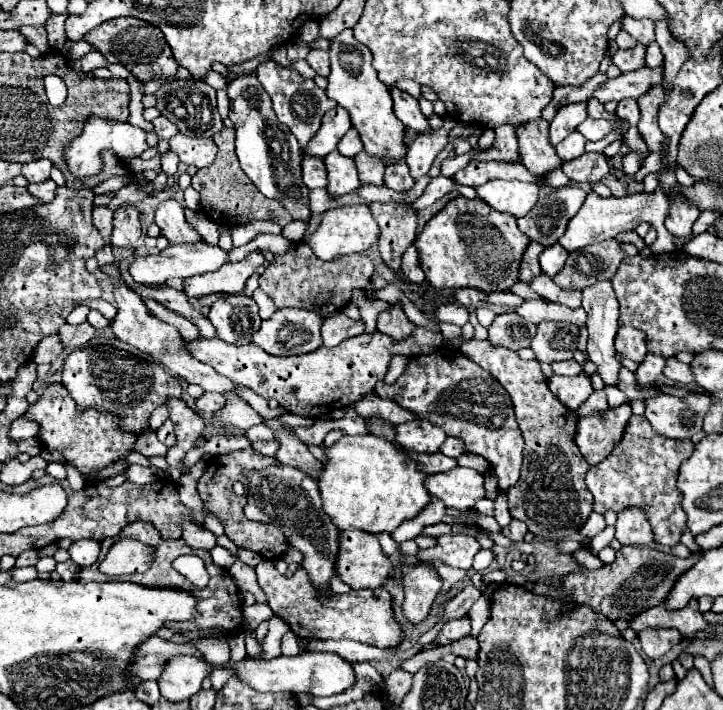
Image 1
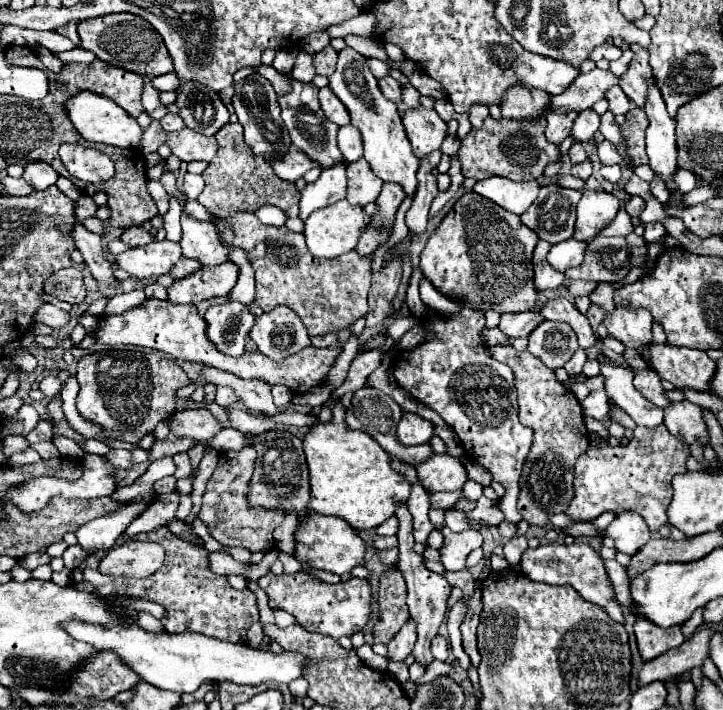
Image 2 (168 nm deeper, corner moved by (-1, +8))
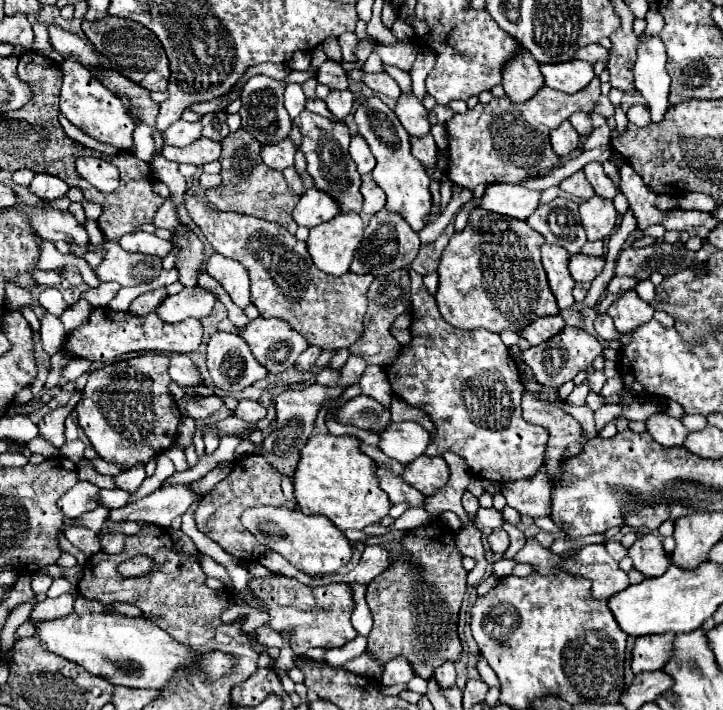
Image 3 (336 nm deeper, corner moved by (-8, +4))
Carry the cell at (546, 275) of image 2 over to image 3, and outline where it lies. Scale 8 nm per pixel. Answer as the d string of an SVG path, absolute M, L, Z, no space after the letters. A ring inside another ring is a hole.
M544 242L540 246L540 252L542 252L542 264L544 264L544 270L548 274L548 282L550 282L550 290L554 292L556 300L558 300L558 308L560 310L566 310L574 304L574 298L572 298L572 288L574 288L574 280L568 272L568 260L570 260L570 254L556 246L556 244L548 244Z

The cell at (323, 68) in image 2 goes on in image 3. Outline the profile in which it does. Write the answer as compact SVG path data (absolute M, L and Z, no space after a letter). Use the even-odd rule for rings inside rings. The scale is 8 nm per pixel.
M326 60L320 70L318 70L318 78L316 78L320 84L326 84L330 90L346 90L350 84L348 84L348 76L346 76L346 70L334 62L334 60Z

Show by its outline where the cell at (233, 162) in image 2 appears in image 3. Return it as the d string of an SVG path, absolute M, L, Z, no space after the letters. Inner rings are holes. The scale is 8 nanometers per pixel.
M244 128L238 132L232 132L222 142L222 154L220 154L220 176L222 184L218 188L206 190L206 200L212 210L220 212L240 212L246 216L256 216L268 222L278 222L282 228L286 228L290 234L296 232L296 222L292 220L292 210L298 204L300 196L288 186L282 172L268 168L260 160L260 142L254 140Z

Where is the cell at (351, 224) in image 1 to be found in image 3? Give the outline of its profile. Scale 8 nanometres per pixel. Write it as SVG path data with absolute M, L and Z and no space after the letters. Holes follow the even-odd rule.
M340 214L330 222L310 228L306 246L314 266L324 274L344 276L362 240L362 230L362 218L356 214Z

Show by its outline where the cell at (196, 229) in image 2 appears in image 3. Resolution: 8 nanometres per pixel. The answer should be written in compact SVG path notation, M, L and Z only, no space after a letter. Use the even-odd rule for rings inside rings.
M214 254L206 262L206 272L224 286L224 290L228 292L230 300L236 306L240 306L240 308L250 306L248 272L244 272L244 268L240 268L240 264L236 264L236 260L232 262L226 256Z

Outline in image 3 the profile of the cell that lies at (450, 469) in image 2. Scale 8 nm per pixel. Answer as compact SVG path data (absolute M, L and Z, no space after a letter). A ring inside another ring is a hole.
M424 454L412 460L402 472L404 482L408 482L412 488L426 496L440 490L448 482L448 476L450 470L444 458L428 458Z

